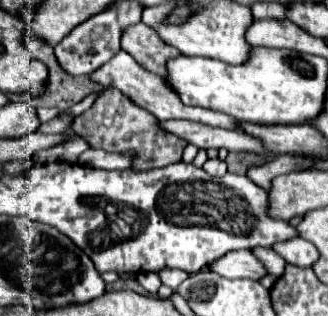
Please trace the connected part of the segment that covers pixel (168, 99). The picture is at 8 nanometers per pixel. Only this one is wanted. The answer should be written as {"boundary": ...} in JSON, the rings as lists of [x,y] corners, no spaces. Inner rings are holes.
{"boundary":[[[119,50],[109,62],[105,62],[101,68],[97,68],[95,72],[91,72],[91,80],[101,84],[103,88],[117,88],[121,94],[125,94],[129,100],[133,100],[133,104],[137,104],[139,108],[151,112],[157,120],[171,120],[171,118],[181,118],[181,120],[195,120],[207,126],[219,126],[219,128],[227,128],[227,130],[239,130],[237,120],[233,120],[233,116],[225,116],[223,112],[213,112],[201,106],[185,106],[177,94],[165,84],[165,80],[153,72],[147,72],[145,68],[141,68],[133,56],[129,56],[125,50]]]}

